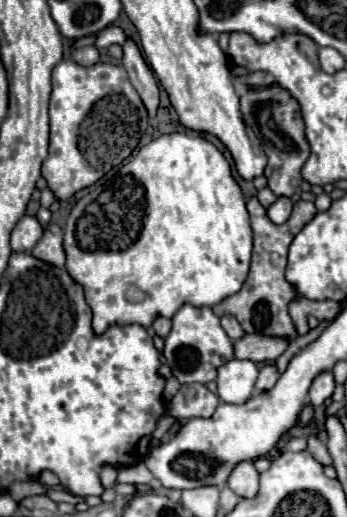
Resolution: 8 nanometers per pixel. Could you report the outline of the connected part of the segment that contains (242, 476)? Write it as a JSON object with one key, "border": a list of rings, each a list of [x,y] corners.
{"border":[[[250,460],[238,462],[232,474],[228,476],[228,488],[234,490],[238,496],[252,498],[258,492],[258,472]]]}

